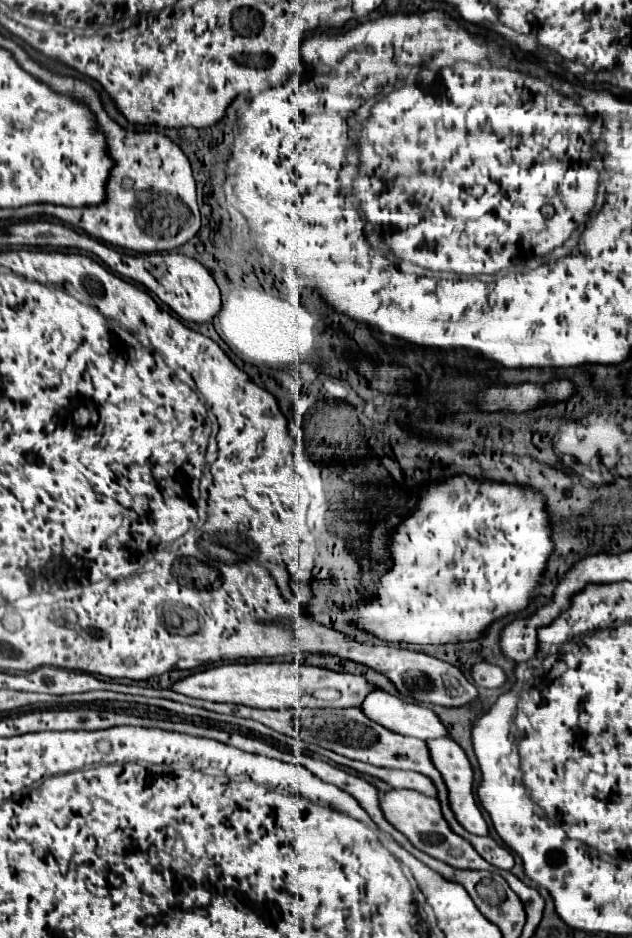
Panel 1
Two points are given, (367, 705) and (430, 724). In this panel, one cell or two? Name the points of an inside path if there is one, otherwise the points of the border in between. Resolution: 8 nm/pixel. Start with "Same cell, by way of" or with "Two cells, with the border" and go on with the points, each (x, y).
Same cell, by way of (399, 721)

